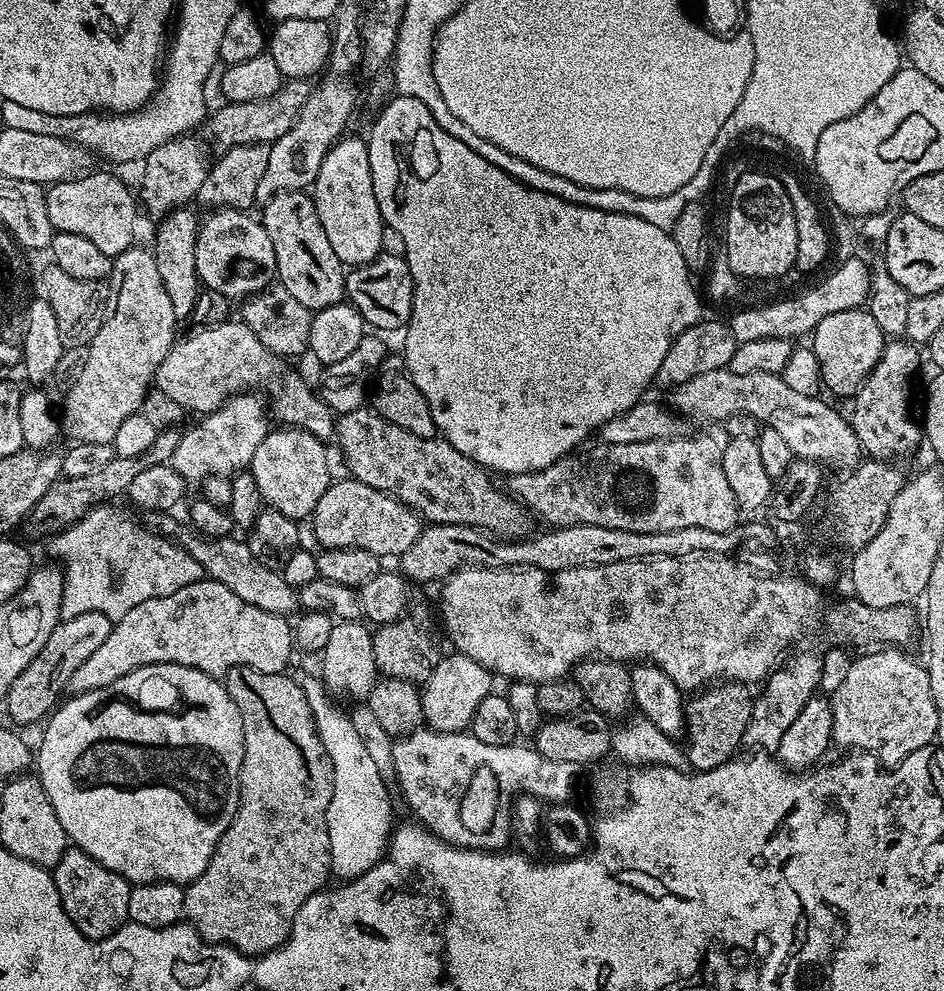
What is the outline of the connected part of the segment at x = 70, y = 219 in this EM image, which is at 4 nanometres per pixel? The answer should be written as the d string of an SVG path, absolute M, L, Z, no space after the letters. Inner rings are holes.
M93 170L77 180L59 180L56 184L47 185L44 197L46 214L50 214L50 222L57 232L82 234L82 238L94 242L102 254L113 258L137 243L137 197L133 189L131 192L118 177L108 172Z

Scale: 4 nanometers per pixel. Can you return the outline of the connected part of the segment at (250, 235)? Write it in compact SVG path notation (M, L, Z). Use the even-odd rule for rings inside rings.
M222 208L219 210L212 210L207 213L208 217L203 217L202 223L199 225L198 231L196 233L196 269L200 275L201 285L207 291L217 292L223 296L229 298L235 298L235 296L240 296L239 298L247 298L249 296L254 296L258 292L263 292L265 288L269 287L277 279L276 274L276 259L274 258L274 242L270 242L270 234L266 234L263 223L259 219L256 220L247 211L241 210L239 208Z

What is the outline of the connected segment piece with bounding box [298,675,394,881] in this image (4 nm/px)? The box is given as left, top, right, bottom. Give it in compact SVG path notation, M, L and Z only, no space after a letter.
M319 675L304 676L299 677L298 683L302 694L306 694L306 702L312 711L312 720L316 723L318 738L332 763L334 790L330 798L330 806L326 810L326 826L330 834L330 854L332 855L332 876L339 878L341 881L353 880L362 874L366 874L366 870L370 870L379 860L384 859L384 853L388 847L388 838L394 827L392 800L388 797L390 784L378 772L378 767L370 758L365 743L362 742L362 738L354 730L350 716L345 712L345 709L342 710L335 704L337 701L324 687L323 679Z

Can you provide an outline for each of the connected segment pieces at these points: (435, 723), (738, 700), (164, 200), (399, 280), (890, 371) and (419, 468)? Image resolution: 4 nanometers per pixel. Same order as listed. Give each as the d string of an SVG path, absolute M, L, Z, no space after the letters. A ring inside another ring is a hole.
M457 651L451 655L441 655L438 666L434 666L430 678L422 686L420 701L424 707L424 724L435 732L465 731L472 723L474 710L478 710L478 702L493 691L493 673L478 666L474 658L466 658Z
M716 682L697 691L693 695L696 697L685 703L686 751L695 771L705 772L722 766L741 751L754 699L753 693L748 693L748 688L749 685L744 682Z
M183 134L175 136L170 142L158 146L149 156L144 157L144 177L140 180L138 200L150 215L163 218L176 208L185 207L189 202L196 200L196 192L206 182L206 174L210 167L210 156L205 141L196 134Z
M381 251L380 255L370 262L355 265L347 273L344 291L347 303L359 312L361 321L367 327L369 324L370 327L381 328L384 332L398 331L397 333L407 329L414 302L414 282L410 274L410 266L403 256Z
M892 338L887 341L882 350L882 354L878 358L878 362L874 366L874 370L870 373L864 380L864 384L859 390L856 391L854 399L851 401L852 404L852 414L850 413L851 426L857 434L857 438L860 440L860 447L869 457L875 458L877 460L887 460L891 461L893 458L900 458L896 456L908 456L916 447L922 444L922 424L919 419L916 420L912 417L912 383L916 380L916 371L920 368L920 356L922 360L922 352L917 345L909 342L904 338Z
M365 406L353 412L343 413L343 415L335 421L334 440L340 443L340 452L344 455L345 466L348 467L347 475L351 477L351 479L362 482L366 486L374 486L374 490L389 492L394 498L398 498L406 506L410 506L415 510L428 524L461 524L462 526L474 526L475 528L480 528L484 532L491 532L493 536L498 536L502 540L523 540L525 536L533 531L532 523L534 523L534 517L532 513L529 512L520 501L508 495L503 487L495 488L491 480L493 477L489 475L485 469L481 468L475 460L468 460L466 454L454 450L454 446L450 446L450 442L446 439L418 438L418 434L410 434L410 430L402 430L402 426L394 426L394 422L382 418L371 407Z

